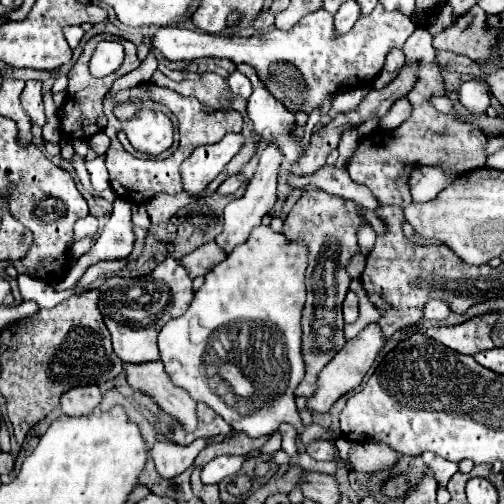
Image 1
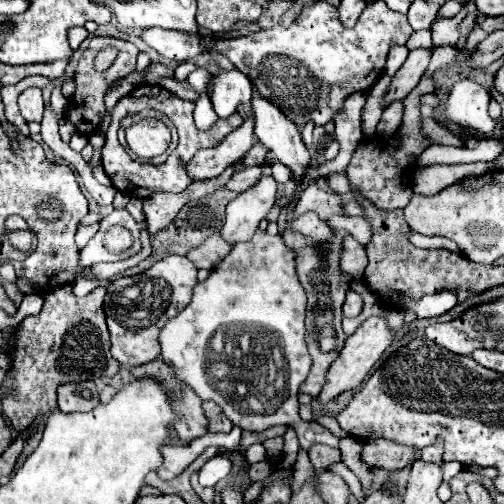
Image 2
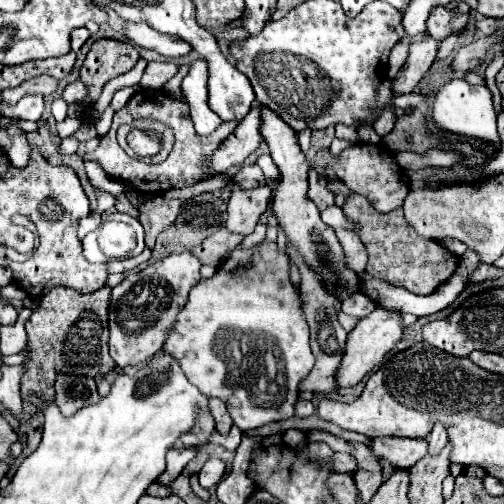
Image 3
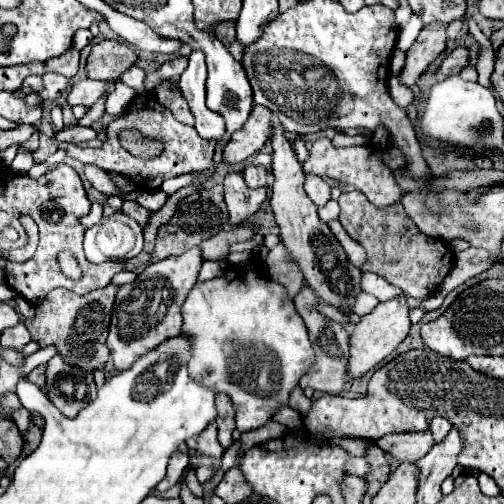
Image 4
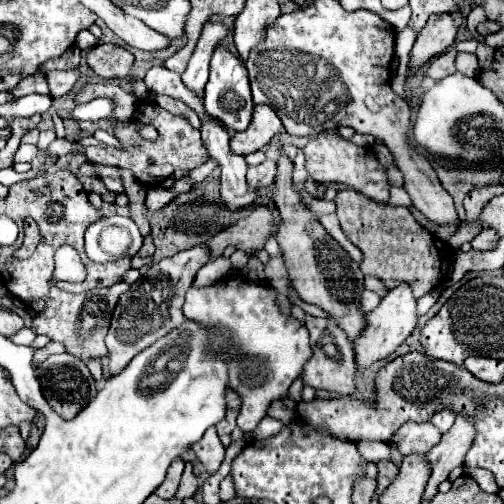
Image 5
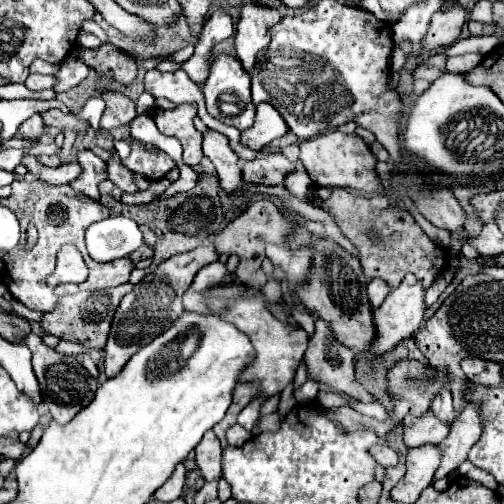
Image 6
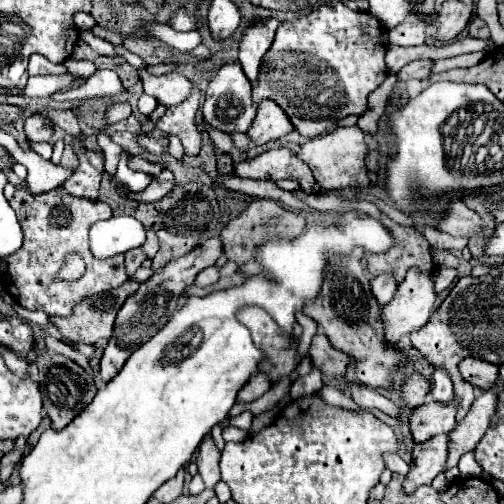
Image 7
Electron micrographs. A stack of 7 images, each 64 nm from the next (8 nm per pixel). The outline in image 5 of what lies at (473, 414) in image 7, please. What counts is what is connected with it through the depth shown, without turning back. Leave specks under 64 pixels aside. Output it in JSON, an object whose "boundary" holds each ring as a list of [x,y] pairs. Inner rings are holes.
{"boundary":[[[458,416],[454,426],[442,436],[442,440],[426,454],[426,462],[430,464],[430,478],[426,482],[422,502],[430,502],[438,494],[440,482],[448,480],[448,474],[464,464],[464,456],[472,446],[474,428],[468,418]]]}

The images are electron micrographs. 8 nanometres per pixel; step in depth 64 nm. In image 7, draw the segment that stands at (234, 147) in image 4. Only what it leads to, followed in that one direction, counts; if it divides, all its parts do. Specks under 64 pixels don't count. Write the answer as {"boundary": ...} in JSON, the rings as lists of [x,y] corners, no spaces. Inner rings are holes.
{"boundary":[[[262,100],[246,136],[254,146],[262,146],[266,142],[286,136],[288,132],[292,132],[292,122],[288,120],[288,116],[284,116],[284,110],[272,100]]]}

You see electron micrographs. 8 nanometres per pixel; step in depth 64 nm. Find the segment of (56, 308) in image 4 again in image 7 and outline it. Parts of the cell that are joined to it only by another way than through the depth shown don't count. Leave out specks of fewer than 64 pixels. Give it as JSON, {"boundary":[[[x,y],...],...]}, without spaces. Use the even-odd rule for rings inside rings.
{"boundary":[[[128,280],[122,284],[122,288],[118,290],[112,290],[112,292],[102,292],[100,296],[90,296],[86,300],[82,300],[80,304],[74,304],[72,308],[72,314],[70,316],[50,316],[48,320],[60,330],[60,334],[70,340],[70,342],[84,342],[84,344],[92,344],[96,348],[104,348],[104,344],[110,340],[112,336],[112,328],[114,328],[114,318],[116,318],[116,312],[120,310],[120,304],[132,296],[132,292],[138,290],[138,282],[134,280]]]}

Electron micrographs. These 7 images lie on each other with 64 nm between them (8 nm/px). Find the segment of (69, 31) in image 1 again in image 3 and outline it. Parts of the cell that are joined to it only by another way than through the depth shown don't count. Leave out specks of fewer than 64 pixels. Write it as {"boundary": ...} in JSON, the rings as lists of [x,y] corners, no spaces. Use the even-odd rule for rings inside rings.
{"boundary":[[[76,28],[76,30],[72,32],[72,36],[70,36],[72,50],[74,50],[74,52],[78,52],[78,50],[80,50],[80,46],[82,46],[88,38],[90,38],[90,32],[88,32],[86,28]]]}

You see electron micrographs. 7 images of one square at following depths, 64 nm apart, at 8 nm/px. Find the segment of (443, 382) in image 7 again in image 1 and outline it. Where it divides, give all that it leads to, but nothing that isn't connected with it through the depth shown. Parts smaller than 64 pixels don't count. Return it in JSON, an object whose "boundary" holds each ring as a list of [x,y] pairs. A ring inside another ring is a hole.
{"boundary":[[[424,452],[424,454],[422,454],[422,460],[424,460],[424,464],[426,464],[428,468],[432,468],[434,478],[436,478],[436,482],[438,482],[440,488],[444,488],[444,486],[448,484],[448,480],[452,478],[452,474],[458,470],[458,463],[448,462],[448,460],[432,454],[432,452],[430,452],[430,454]]]}

